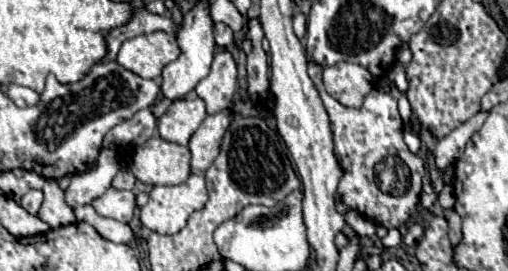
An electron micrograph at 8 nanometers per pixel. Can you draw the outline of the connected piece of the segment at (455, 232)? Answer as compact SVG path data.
M451 211L447 215L447 221L449 221L449 239L453 245L457 245L461 241L461 219L455 211Z

